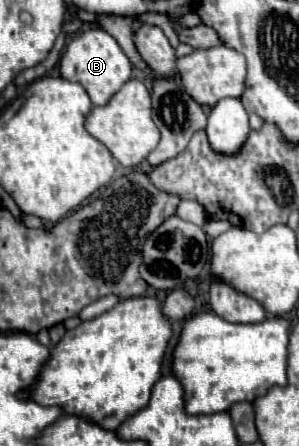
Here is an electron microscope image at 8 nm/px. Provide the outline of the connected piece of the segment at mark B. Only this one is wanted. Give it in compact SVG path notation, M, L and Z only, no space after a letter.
M91 28L79 32L69 40L69 44L63 50L59 70L63 78L79 82L87 90L93 106L105 106L111 100L111 96L131 78L133 64L111 34L107 34L101 28Z

